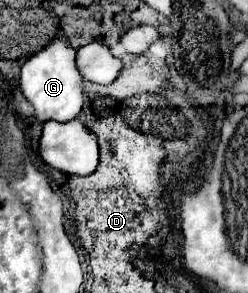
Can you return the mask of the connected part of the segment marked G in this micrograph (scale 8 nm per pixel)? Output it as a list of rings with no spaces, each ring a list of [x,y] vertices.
[[[53,41],[49,47],[35,53],[21,67],[19,87],[25,99],[33,105],[33,117],[39,123],[45,123],[51,119],[55,121],[75,119],[83,107],[81,73],[75,67],[75,49],[71,49],[65,41]]]

